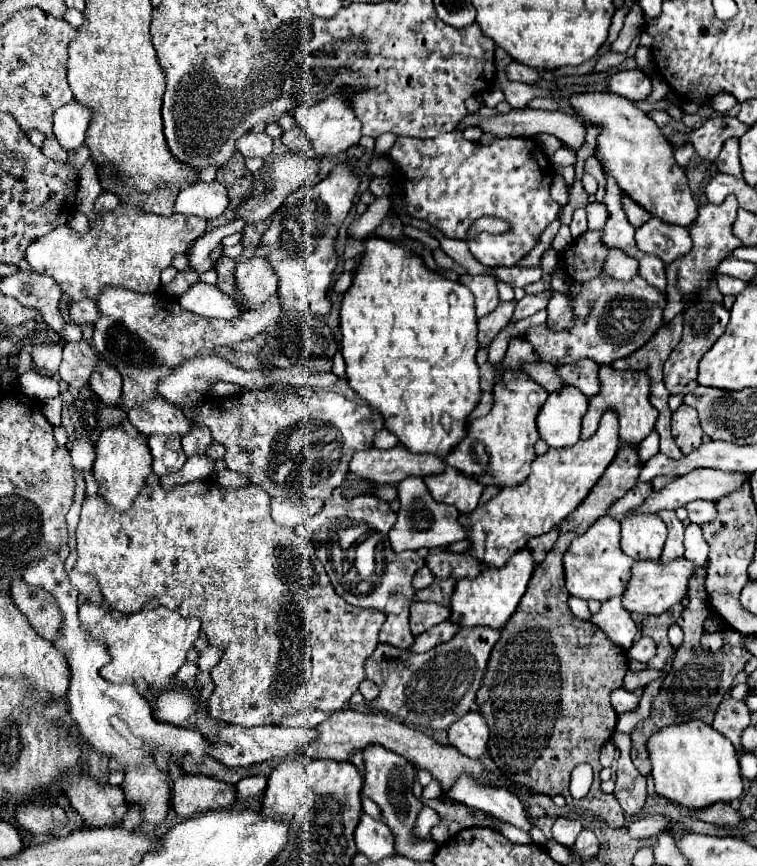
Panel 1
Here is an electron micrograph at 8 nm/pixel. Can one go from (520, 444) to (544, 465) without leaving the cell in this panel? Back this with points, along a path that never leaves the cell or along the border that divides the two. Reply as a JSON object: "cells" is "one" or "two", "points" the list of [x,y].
{"cells":"two","points":[[501,489],[513,488],[519,486],[520,484],[523,484],[528,479],[528,476],[531,472],[532,462],[534,462],[537,456]]}

